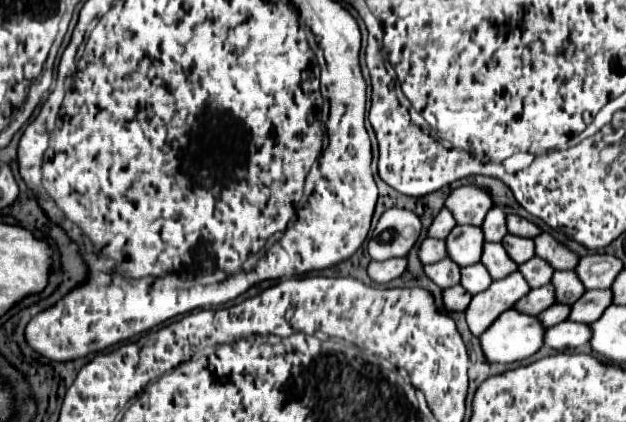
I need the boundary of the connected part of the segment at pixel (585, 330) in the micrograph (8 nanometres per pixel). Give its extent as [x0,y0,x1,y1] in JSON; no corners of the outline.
[544,320,590,352]

